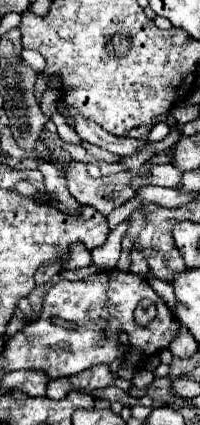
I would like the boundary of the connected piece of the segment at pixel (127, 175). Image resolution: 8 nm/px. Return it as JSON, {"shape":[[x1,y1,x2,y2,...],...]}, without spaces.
{"shape":[[70,162,66,168,66,180,70,194,80,204,90,204,102,210,104,216,108,216,114,208,122,206,126,200,134,197,134,178,150,178,150,172,118,172,112,176,92,178,86,172,86,166,80,162]]}

